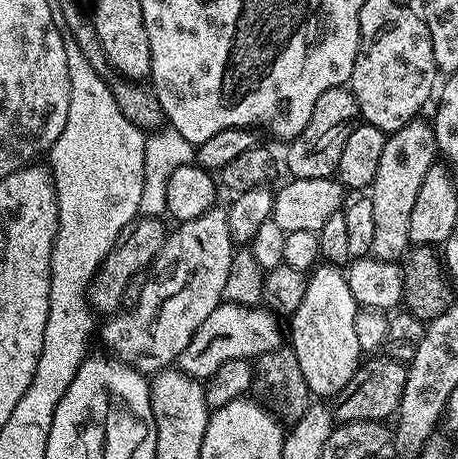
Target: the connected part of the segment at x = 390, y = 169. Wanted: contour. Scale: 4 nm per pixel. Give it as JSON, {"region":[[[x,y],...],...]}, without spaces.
{"region":[[[416,119],[410,125],[401,127],[390,134],[385,143],[385,151],[381,151],[381,164],[377,167],[377,179],[369,190],[373,203],[373,247],[370,256],[378,261],[398,262],[406,254],[411,240],[409,239],[409,215],[413,215],[413,202],[417,200],[417,191],[421,191],[421,183],[425,179],[425,171],[429,171],[431,164],[437,159],[435,131],[430,124],[422,125],[422,120]]]}

